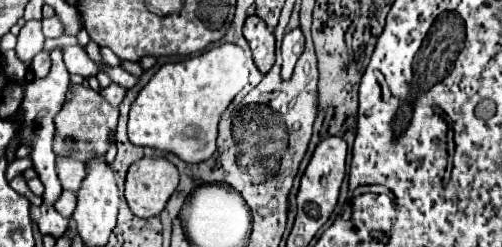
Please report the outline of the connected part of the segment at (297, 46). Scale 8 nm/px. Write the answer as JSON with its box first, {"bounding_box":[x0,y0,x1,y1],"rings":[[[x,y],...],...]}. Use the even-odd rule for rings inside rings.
{"bounding_box":[281,29,305,79],"rings":[[[293,29],[289,33],[285,33],[283,37],[283,45],[281,45],[281,57],[283,57],[283,69],[281,75],[283,79],[289,79],[293,73],[293,67],[299,59],[299,55],[303,53],[303,45],[305,45],[305,37],[301,33],[301,29]]]}

